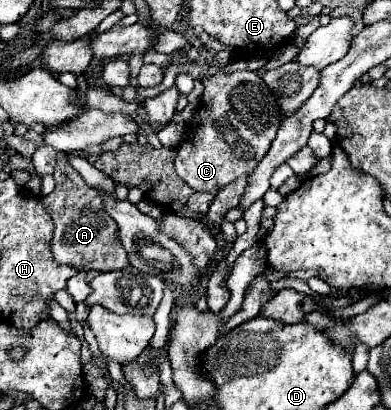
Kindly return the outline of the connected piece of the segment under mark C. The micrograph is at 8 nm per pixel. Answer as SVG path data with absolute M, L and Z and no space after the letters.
M250 70L230 72L230 74L214 74L204 82L202 102L188 124L188 134L182 144L176 146L174 168L176 174L194 190L194 192L218 192L226 184L234 182L238 176L250 174L262 156L268 152L278 128L282 122L282 112L278 112L278 100L270 88L266 88L264 80Z

